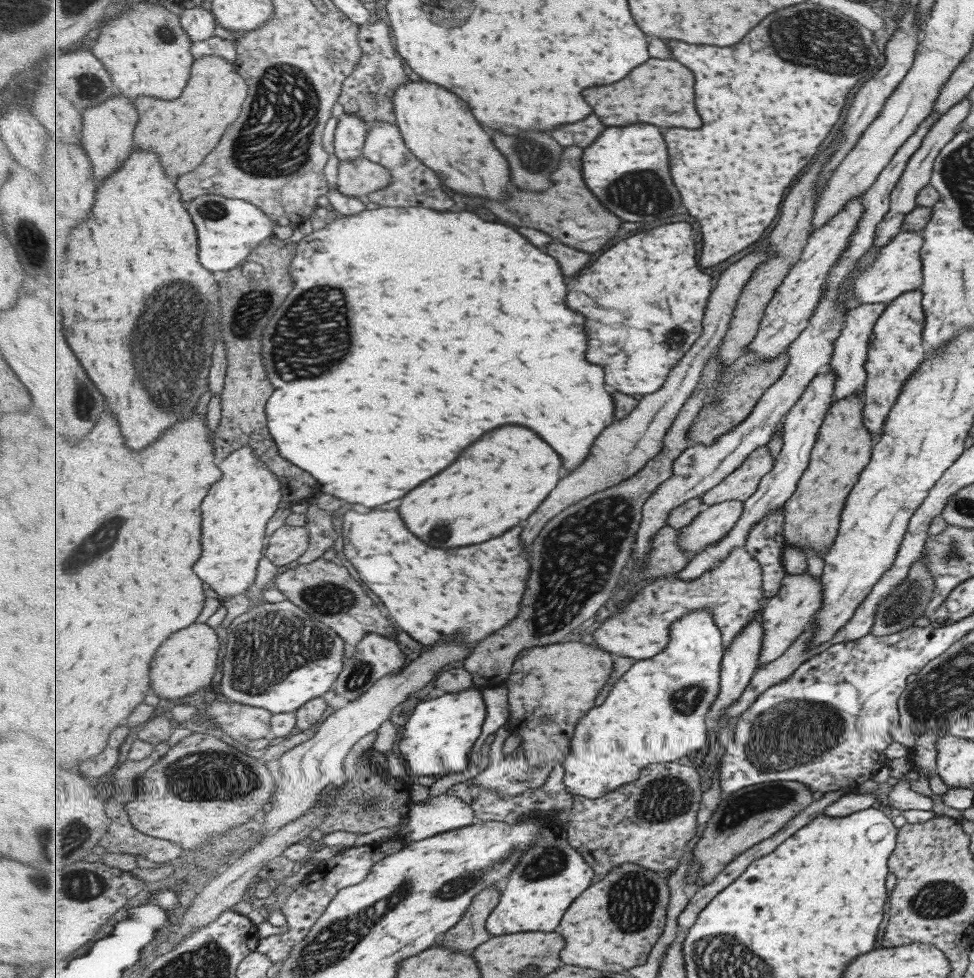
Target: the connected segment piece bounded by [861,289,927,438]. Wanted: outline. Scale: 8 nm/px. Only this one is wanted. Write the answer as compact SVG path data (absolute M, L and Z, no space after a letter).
M918 289L909 290L887 303L873 326L864 363L866 380L861 393L864 404L863 425L873 438L881 436L881 428L889 409L895 403L909 374L917 371L927 356L922 342L923 323L921 292Z

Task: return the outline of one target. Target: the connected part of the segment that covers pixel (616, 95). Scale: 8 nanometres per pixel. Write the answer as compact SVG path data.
M651 58L645 66L639 66L629 78L611 84L585 90L585 98L601 116L607 126L629 126L635 122L649 122L667 128L701 128L703 120L695 108L695 74L677 60Z

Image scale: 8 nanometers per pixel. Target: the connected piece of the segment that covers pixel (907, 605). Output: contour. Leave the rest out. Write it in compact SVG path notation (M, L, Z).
M921 557L917 558L917 561L913 561L913 565L909 565L909 572L905 575L905 581L901 581L901 584L897 585L891 593L887 593L881 600L877 607L871 633L877 636L893 634L901 629L911 627L917 618L923 617L923 612L925 612L925 608L929 607L931 601L931 594L933 594L931 590L935 588L935 583L931 580L933 580L933 575L927 569L927 565L921 561Z

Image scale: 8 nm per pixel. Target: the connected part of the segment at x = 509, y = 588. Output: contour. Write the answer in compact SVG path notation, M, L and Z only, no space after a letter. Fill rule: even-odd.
M351 510L344 514L341 525L345 526L342 534L345 534L346 558L361 572L361 578L367 582L367 586L387 604L395 622L423 645L447 642L459 634L461 642L473 648L475 642L478 644L509 626L521 612L521 600L529 586L527 580L531 574L531 556L525 552L521 542L521 526L515 526L509 530L509 534L493 538L485 544L441 550L427 546L413 532L409 532L397 510L373 510L369 514Z

